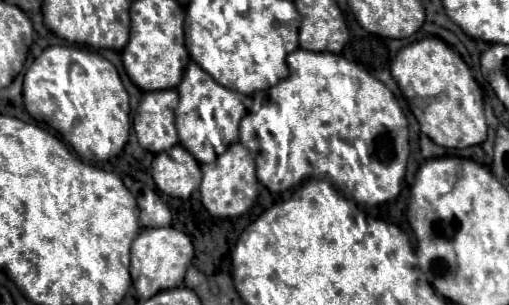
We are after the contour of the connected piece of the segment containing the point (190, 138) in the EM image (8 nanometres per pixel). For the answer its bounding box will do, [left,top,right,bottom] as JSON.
[175,63,252,163]

